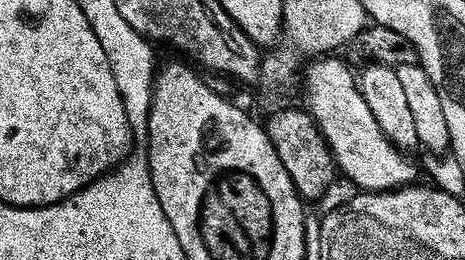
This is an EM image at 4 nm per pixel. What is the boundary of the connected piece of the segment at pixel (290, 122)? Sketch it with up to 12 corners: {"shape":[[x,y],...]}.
{"shape":[[304,109],[280,111],[266,130],[300,198],[336,182],[328,142]]}

